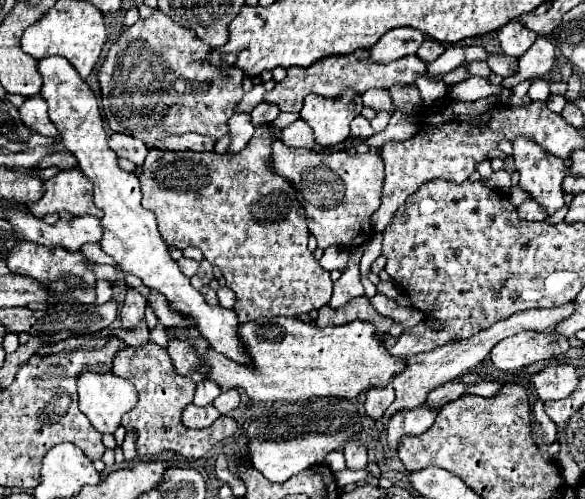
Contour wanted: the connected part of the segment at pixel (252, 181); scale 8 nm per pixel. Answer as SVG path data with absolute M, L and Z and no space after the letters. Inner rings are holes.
M259 125L253 139L251 139L251 143L249 143L249 147L245 147L241 153L235 153L235 155L231 155L231 153L217 155L213 151L211 153L193 153L193 151L157 151L157 149L149 149L149 153L145 157L145 165L143 165L143 175L139 177L141 179L141 189L143 189L143 203L147 205L147 209L155 211L159 231L161 231L163 239L167 241L167 245L177 247L177 249L197 247L197 249L203 251L203 257L213 267L221 269L221 273L227 281L227 287L237 295L237 303L235 303L233 311L237 313L239 323L249 323L249 321L255 321L259 317L279 317L279 315L299 317L299 315L307 315L313 309L321 309L323 305L327 305L329 299L331 299L331 289L333 289L333 281L329 277L329 271L325 271L319 265L319 261L313 257L313 253L307 249L309 233L307 233L305 213L303 213L301 203L295 197L293 185L271 171L271 139L269 139L271 129L273 129L271 125Z

